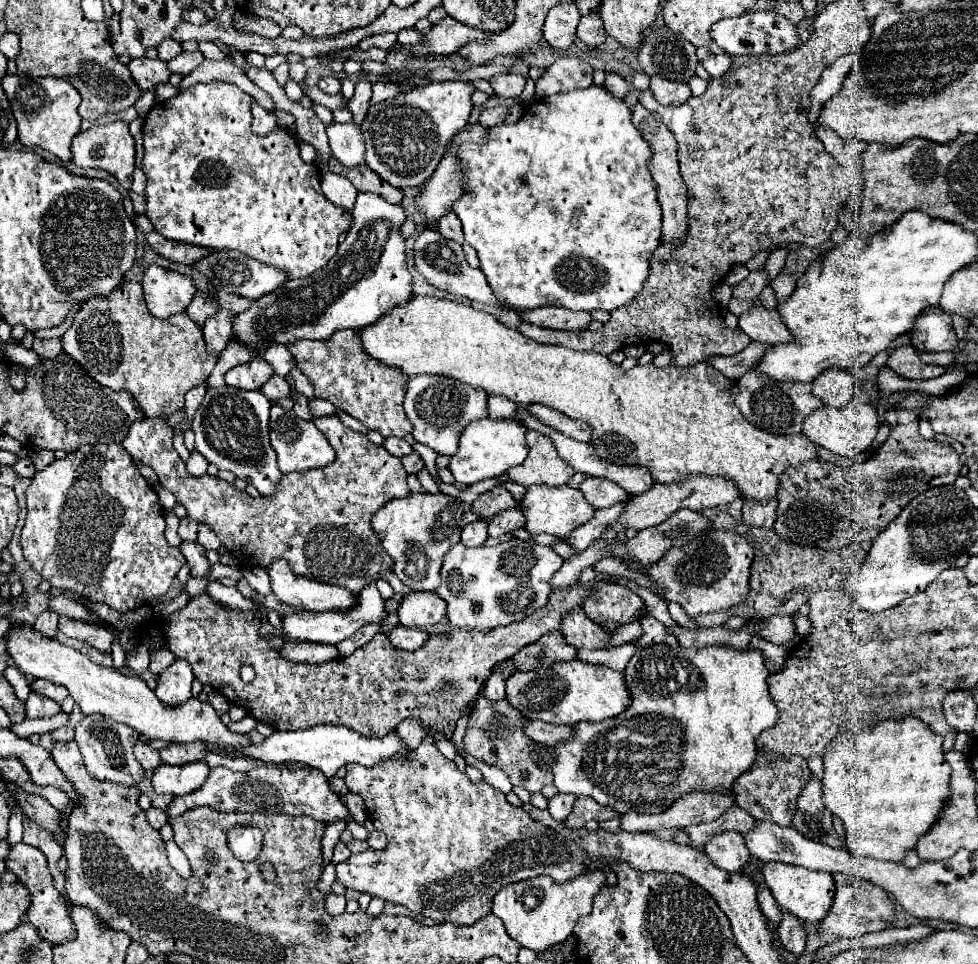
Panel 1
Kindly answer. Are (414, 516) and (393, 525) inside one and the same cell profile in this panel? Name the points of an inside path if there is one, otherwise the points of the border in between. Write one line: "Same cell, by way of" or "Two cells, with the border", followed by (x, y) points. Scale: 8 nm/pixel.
Same cell, by way of (408, 521)

